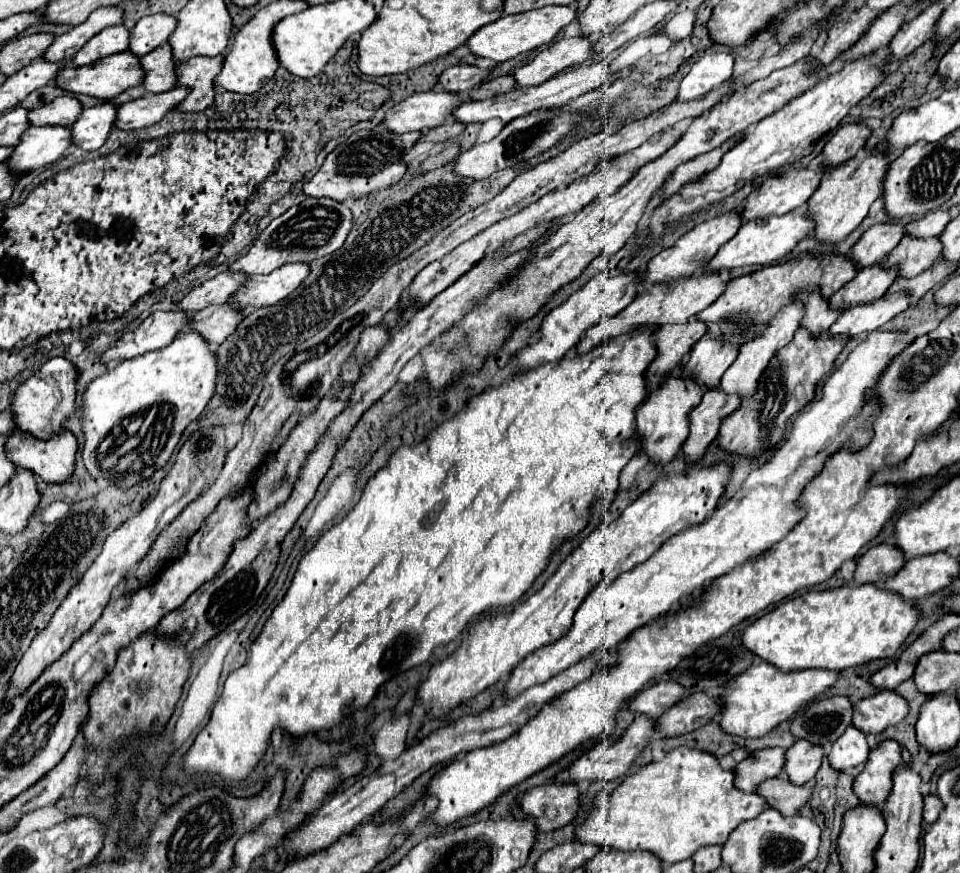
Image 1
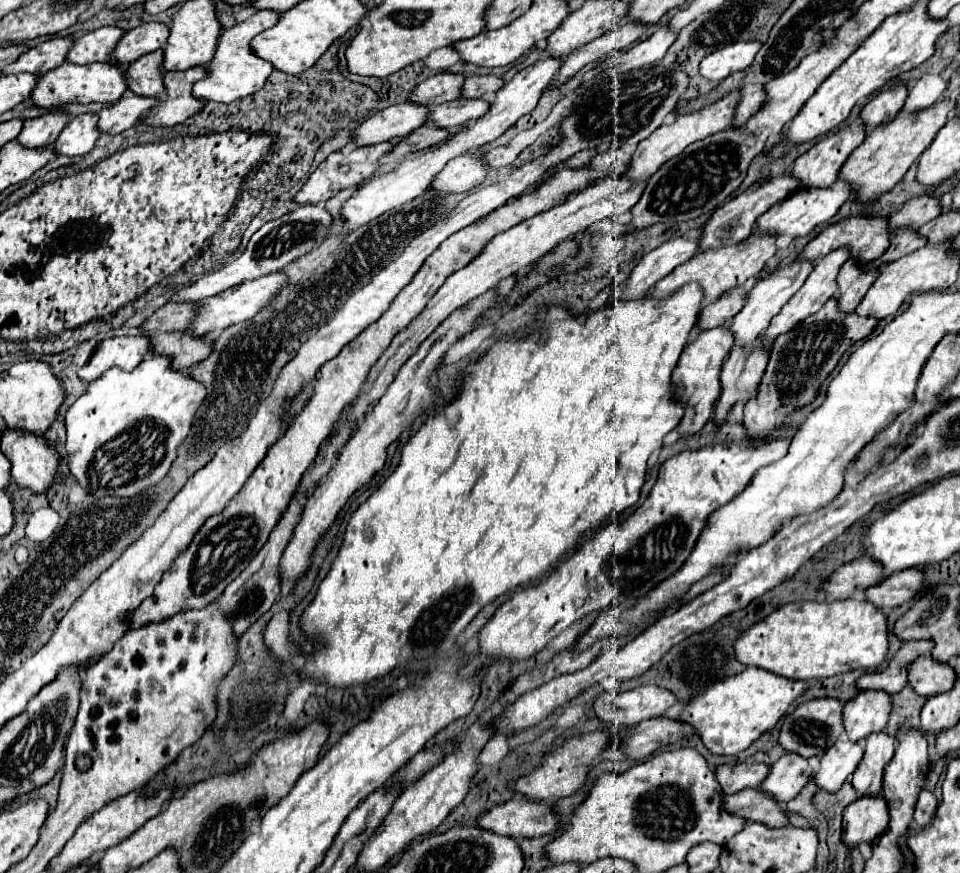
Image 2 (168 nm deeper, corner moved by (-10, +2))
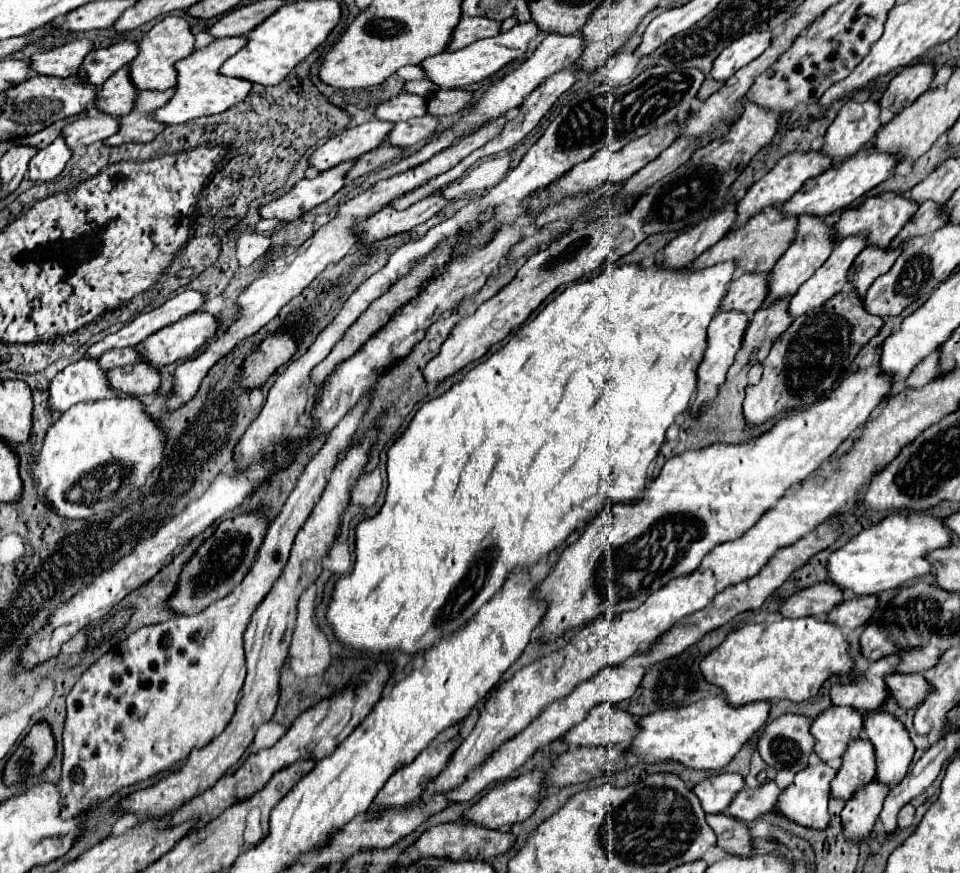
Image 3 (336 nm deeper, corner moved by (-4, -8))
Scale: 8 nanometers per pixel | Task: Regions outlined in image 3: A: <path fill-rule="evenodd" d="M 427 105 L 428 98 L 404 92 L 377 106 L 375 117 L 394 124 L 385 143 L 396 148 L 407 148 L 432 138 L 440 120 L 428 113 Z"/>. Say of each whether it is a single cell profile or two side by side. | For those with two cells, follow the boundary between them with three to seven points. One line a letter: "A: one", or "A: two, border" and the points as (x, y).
A: two, border (427, 113), (406, 120), (398, 120), (394, 124)

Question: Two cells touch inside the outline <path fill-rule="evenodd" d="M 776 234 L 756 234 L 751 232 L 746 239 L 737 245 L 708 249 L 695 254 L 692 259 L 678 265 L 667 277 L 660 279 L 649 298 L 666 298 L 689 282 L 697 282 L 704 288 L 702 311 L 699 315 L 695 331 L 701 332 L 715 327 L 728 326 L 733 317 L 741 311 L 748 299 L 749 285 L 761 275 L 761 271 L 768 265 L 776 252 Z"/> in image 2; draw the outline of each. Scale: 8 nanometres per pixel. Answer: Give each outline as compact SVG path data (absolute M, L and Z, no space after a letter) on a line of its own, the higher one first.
M751 232L746 239L741 240L737 245L708 249L708 251L695 254L692 259L682 265L678 265L667 277L660 279L652 292L648 293L649 298L666 298L689 282L697 282L704 288L702 306L714 303L723 293L726 293L735 286L751 285L761 275L761 271L768 265L770 259L776 252L776 234L756 234Z
M749 285L735 286L719 299L706 306L702 306L695 331L701 332L715 327L728 326L733 317L741 311L748 299Z

